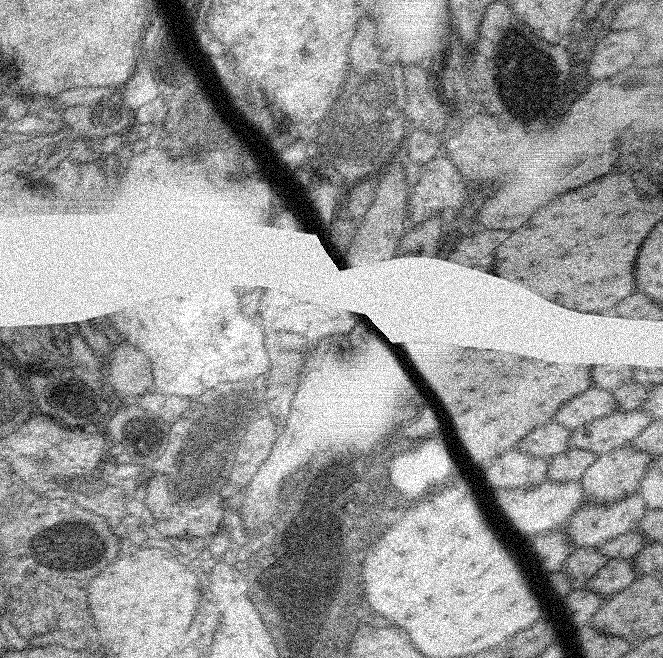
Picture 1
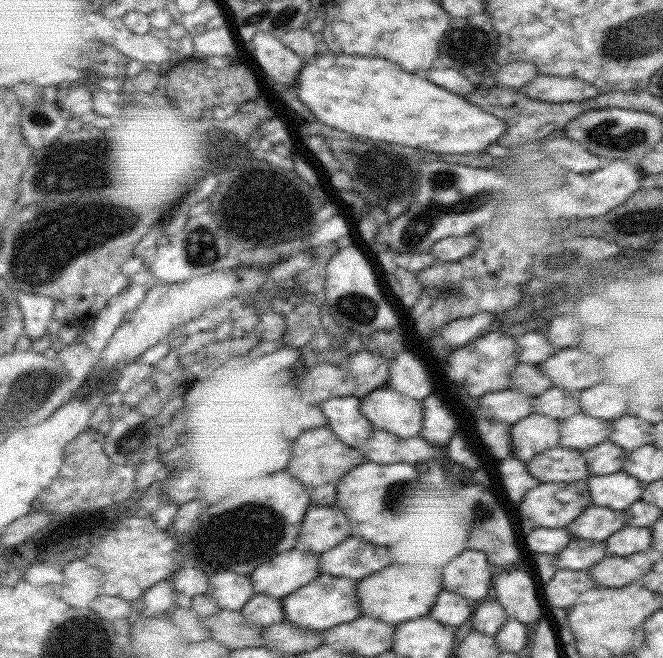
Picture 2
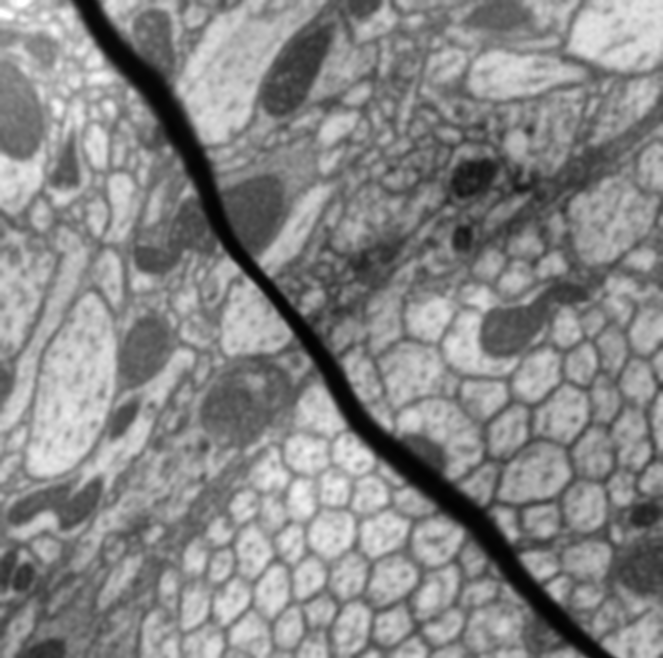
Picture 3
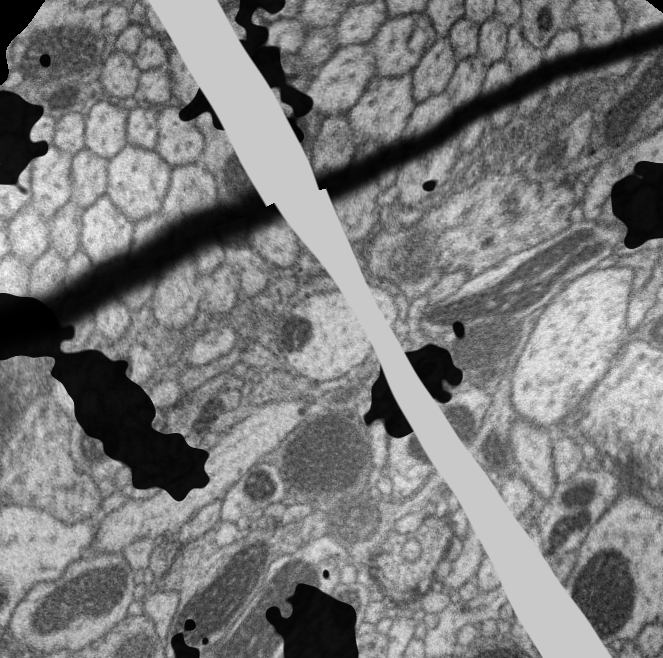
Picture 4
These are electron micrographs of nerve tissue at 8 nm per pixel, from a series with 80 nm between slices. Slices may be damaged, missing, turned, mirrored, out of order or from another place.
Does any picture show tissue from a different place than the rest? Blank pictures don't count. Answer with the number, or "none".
1

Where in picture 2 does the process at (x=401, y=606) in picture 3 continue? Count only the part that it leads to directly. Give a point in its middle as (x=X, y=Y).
(x=598, y=524)

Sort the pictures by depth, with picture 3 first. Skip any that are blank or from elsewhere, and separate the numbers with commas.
3, 4, 2

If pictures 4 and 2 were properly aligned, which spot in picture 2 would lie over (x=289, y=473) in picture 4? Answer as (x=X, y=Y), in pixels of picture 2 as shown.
(x=228, y=227)

